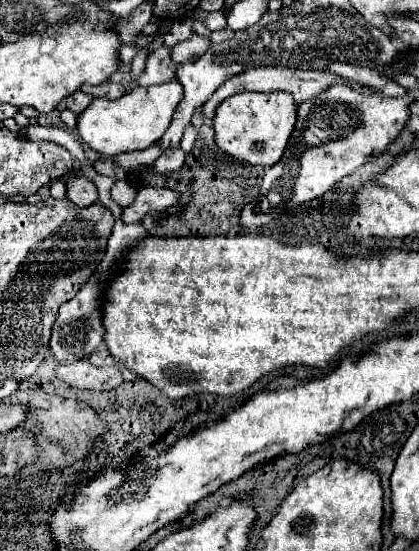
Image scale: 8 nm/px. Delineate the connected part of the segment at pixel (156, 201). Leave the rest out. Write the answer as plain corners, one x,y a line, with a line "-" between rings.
144,186
144,188
138,190
136,200
128,208
124,208
122,220
126,220
126,224
140,222
146,214
164,212
164,210
172,208
178,202
180,202
180,192
176,192
176,190

